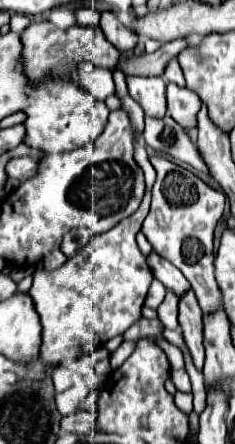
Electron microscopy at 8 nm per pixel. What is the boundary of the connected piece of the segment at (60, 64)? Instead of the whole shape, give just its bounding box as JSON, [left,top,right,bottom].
[22,21,120,81]

